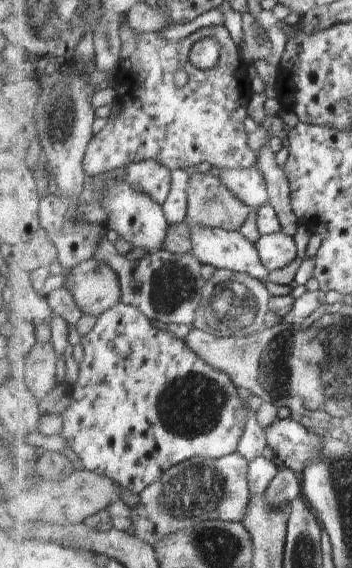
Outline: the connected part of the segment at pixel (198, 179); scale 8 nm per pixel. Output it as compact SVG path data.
M196 173L192 177L192 182L190 182L190 188L188 188L188 197L190 198L190 210L188 218L186 218L185 223L191 228L196 228L196 226L210 226L210 227L221 227L228 231L239 231L250 212L254 211L252 206L248 206L246 202L242 202L230 186L224 184L222 176L214 176L210 173Z

